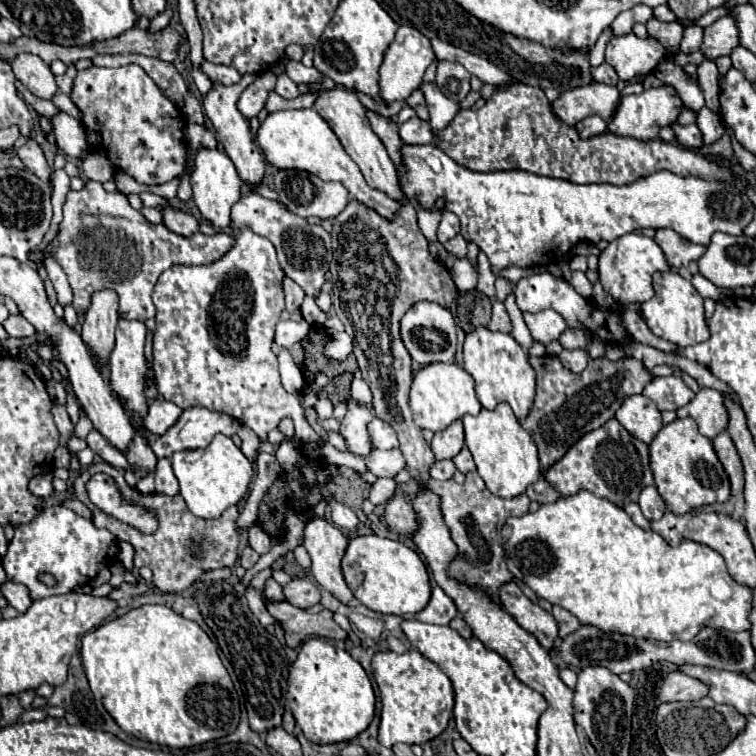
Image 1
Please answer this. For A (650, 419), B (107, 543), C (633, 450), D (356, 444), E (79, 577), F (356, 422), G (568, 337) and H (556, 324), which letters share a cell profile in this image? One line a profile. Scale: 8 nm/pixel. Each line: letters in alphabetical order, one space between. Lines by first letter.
A
B E
C
D F
G
H

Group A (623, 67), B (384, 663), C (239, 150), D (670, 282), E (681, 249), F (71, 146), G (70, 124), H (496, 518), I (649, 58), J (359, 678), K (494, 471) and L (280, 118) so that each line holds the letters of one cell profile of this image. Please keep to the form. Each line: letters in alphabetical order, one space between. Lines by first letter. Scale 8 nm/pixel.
A I
B
C
D
E
F G
H
J
K
L

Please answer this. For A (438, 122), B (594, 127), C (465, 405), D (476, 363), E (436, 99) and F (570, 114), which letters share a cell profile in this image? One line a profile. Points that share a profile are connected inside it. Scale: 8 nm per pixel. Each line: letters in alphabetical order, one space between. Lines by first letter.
A E
B
C
D
F

